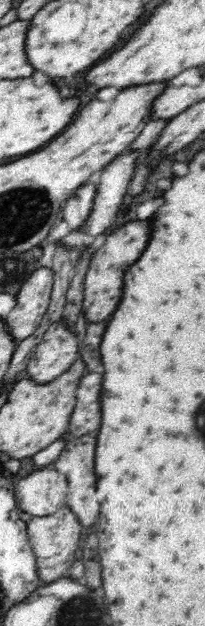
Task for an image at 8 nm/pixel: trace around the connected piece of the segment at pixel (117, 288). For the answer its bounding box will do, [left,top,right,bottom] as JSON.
[83,221,151,323]

